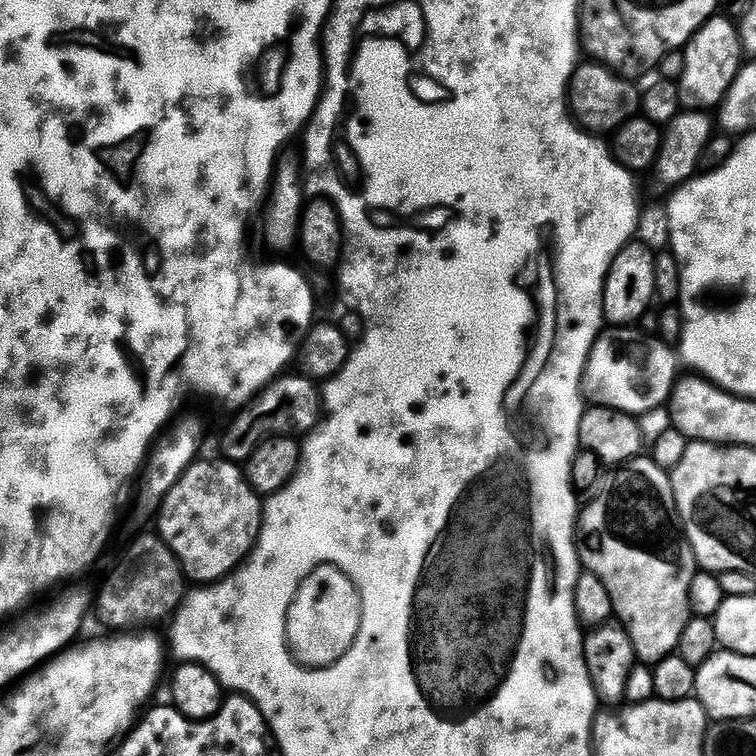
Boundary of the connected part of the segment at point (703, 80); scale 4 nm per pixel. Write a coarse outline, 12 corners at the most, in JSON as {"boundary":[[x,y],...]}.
{"boundary":[[717,14],[682,51],[688,110],[719,109],[746,60]]}

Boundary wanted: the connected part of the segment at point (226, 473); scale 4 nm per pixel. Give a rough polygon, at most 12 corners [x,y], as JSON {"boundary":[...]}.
{"boundary":[[227,458],[193,462],[158,535],[196,586],[244,563],[261,493]]}

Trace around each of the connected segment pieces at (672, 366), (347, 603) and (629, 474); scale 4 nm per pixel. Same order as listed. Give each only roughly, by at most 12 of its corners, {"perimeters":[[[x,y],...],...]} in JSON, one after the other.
{"perimeters":[[[611,331],[584,371],[584,399],[640,417],[667,405],[678,379],[663,342],[628,364]],[[312,564],[288,608],[288,652],[332,668],[360,641],[360,588]],[[615,469],[578,516],[637,661],[679,649],[696,555],[671,475]]]}

